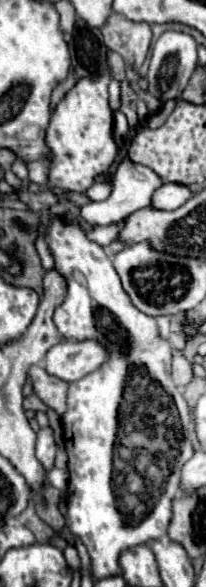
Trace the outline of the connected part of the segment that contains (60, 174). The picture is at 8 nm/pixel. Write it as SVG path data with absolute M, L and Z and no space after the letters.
M110 72L94 80L80 78L74 88L56 106L46 130L46 144L52 150L52 166L48 180L52 186L64 190L86 192L94 180L110 170L118 156L118 142L114 140L114 112L108 104Z

